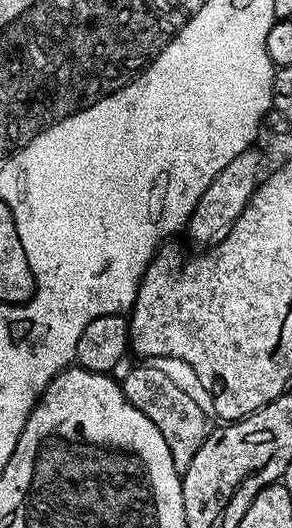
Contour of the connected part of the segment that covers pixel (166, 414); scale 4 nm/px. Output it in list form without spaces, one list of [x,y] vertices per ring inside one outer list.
[[[152,356],[145,362],[135,363],[134,369],[121,383],[122,392],[147,416],[164,434],[164,442],[168,442],[168,450],[172,450],[172,462],[179,474],[188,470],[192,458],[196,458],[196,450],[208,438],[215,427],[214,400],[209,390],[202,385],[202,377],[188,362],[171,356]]]

